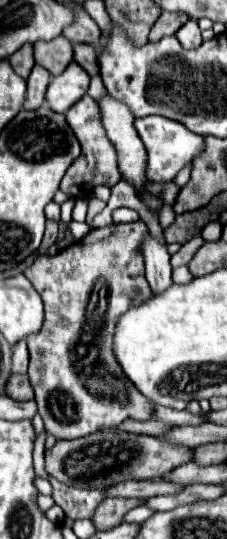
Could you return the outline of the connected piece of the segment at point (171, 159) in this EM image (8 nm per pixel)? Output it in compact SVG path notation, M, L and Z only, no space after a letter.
M145 116L135 120L135 128L147 148L147 178L151 182L171 182L177 172L203 150L203 138L183 124L165 116Z

